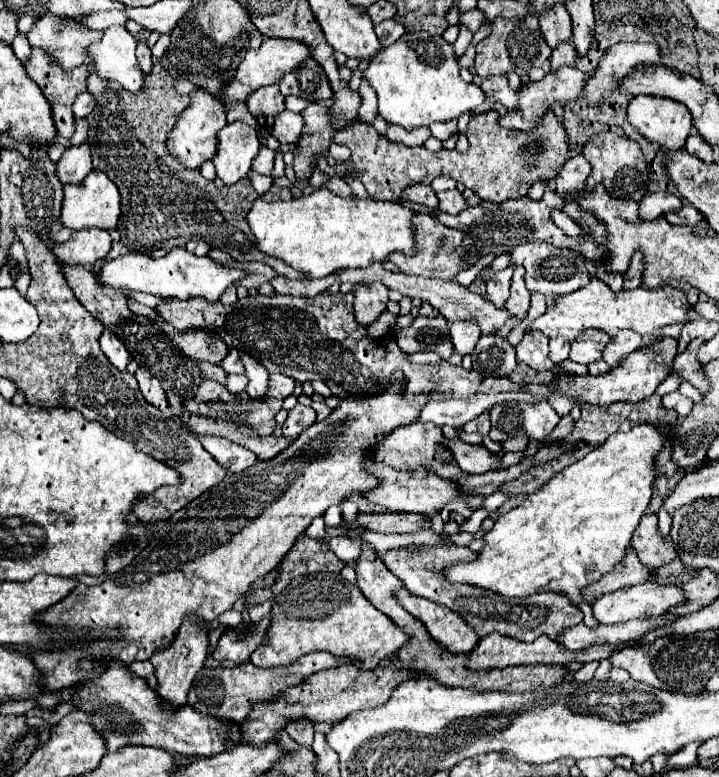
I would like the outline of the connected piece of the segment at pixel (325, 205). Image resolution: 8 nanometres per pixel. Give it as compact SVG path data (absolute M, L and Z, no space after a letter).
M320 188L308 196L294 198L290 202L264 202L256 200L248 212L248 224L256 238L260 252L284 260L290 268L304 274L308 280L324 278L342 268L364 268L374 262L384 262L392 252L414 254L414 230L412 230L414 210L396 204L396 202L378 202L378 200L354 200L340 198L334 192Z

